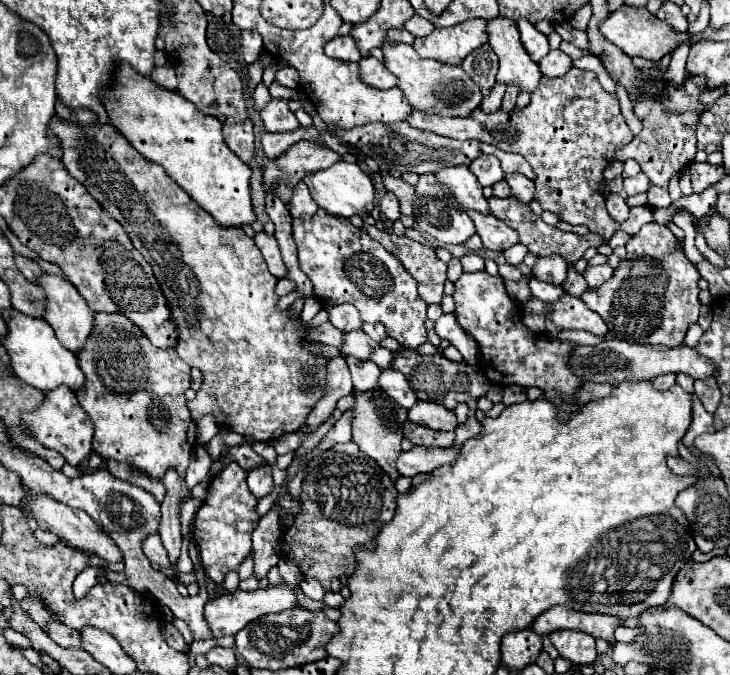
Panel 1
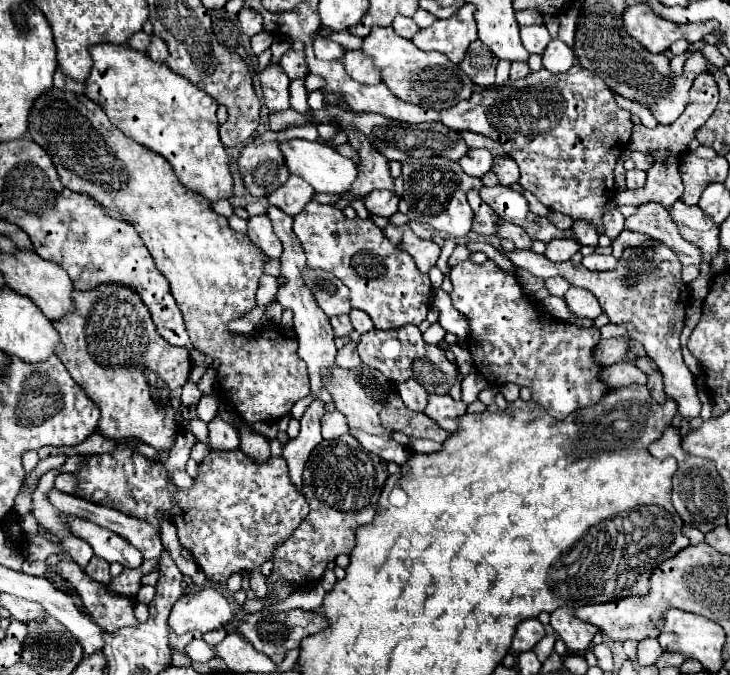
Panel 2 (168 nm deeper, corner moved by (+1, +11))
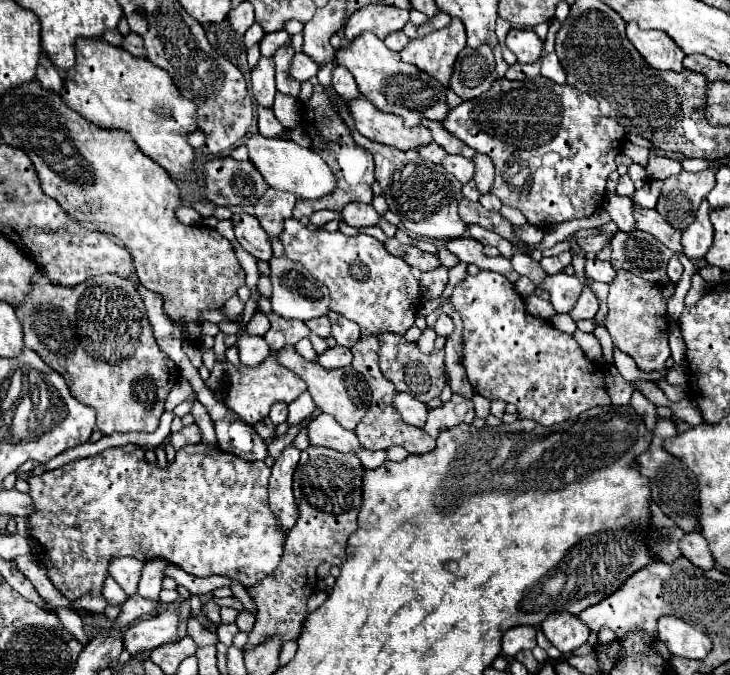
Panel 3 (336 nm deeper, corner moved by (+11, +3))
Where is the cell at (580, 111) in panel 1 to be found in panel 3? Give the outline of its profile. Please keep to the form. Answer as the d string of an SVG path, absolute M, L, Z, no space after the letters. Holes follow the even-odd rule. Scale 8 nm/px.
M544 76L524 82L498 78L480 98L462 102L450 110L442 124L450 134L464 140L470 148L490 156L496 168L496 180L490 194L498 196L502 204L520 210L526 220L538 228L592 216L602 206L606 195L606 178L612 170L616 170L614 160L620 154L622 140L626 136L624 128L620 128L616 120L600 114L598 102L592 96L578 92L568 84L554 84Z

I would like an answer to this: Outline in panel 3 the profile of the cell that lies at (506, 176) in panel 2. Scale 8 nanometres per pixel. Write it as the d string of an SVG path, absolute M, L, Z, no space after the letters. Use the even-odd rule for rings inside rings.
M476 154L472 158L476 170L474 170L474 182L480 194L488 194L494 182L494 168L492 168L492 160L484 154Z

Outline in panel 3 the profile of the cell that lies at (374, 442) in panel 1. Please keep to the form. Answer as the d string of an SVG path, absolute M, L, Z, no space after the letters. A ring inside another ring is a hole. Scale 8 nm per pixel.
M284 346L282 350L278 350L276 354L276 360L280 364L284 364L286 368L290 368L292 372L296 372L308 386L308 392L312 394L314 398L314 404L326 412L326 414L332 414L340 426L348 428L348 430L354 430L356 424L360 422L360 418L364 416L364 412L368 410L368 404L370 404L370 388L368 388L368 382L364 380L364 376L360 376L352 366L344 366L344 368L334 368L334 370L328 370L328 368L322 368L316 360L314 362L308 362L304 360L294 346Z

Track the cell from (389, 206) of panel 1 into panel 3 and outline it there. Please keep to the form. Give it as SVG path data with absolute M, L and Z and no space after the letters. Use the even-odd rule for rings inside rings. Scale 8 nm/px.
M346 204L342 210L342 222L346 222L348 226L354 228L362 228L362 226L374 226L378 222L378 214L370 204Z

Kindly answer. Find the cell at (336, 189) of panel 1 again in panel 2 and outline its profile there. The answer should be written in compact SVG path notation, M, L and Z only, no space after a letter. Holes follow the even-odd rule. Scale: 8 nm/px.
M290 140L290 142L282 142L282 154L286 158L288 170L296 176L302 176L318 194L344 194L358 178L358 166L352 160L340 156L330 144Z

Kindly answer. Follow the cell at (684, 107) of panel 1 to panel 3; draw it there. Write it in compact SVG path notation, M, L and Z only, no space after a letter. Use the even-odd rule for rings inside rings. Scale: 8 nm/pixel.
M648 180L644 184L644 188L636 190L632 200L634 200L634 204L640 204L642 208L654 208L656 202L658 202L660 190L662 190L662 182L660 180Z

